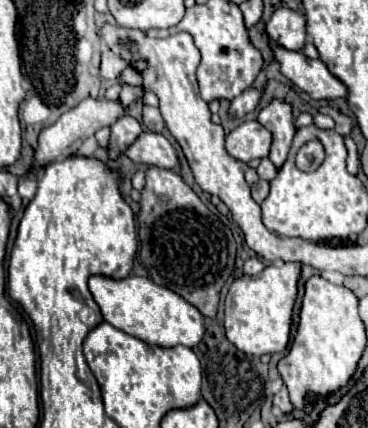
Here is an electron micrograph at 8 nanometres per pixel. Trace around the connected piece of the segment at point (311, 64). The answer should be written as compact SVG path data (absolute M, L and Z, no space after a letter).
M271 44L281 72L313 100L337 100L347 98L347 86L335 78L321 60L309 60L301 52L285 50Z

